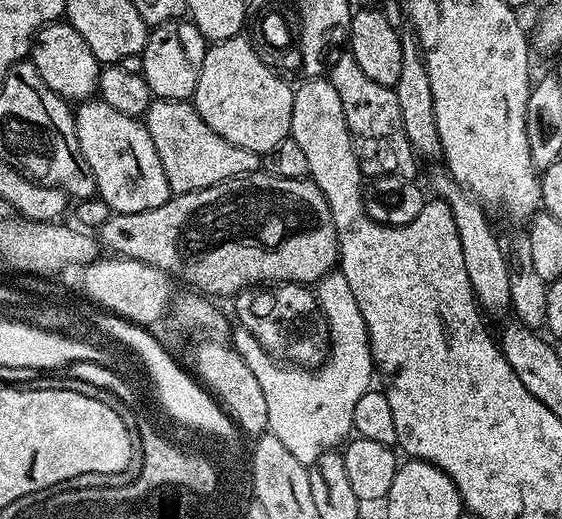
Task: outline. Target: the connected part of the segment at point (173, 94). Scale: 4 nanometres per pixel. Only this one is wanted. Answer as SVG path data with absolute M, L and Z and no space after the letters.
M190 19L164 21L148 34L143 53L142 75L150 87L153 98L161 101L186 101L192 98L198 87L198 75L202 71L202 59L209 42L202 31Z

